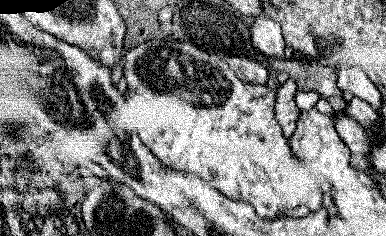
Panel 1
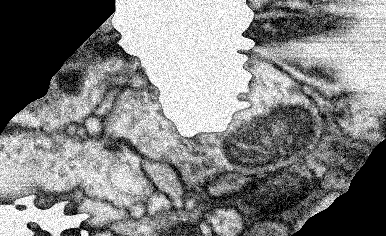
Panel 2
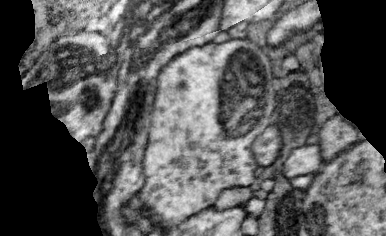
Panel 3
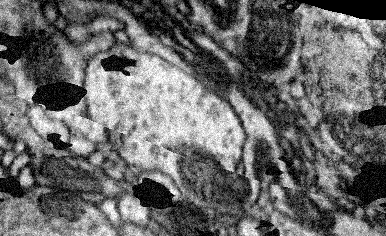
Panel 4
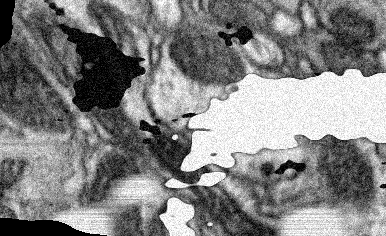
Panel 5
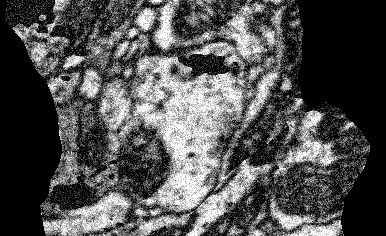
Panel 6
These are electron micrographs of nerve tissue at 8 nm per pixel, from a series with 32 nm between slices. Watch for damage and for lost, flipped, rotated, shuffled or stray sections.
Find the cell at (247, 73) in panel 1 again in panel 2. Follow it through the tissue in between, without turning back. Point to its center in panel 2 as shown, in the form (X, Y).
(232, 183)

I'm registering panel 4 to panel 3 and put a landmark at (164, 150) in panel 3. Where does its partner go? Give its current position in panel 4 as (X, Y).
(159, 77)

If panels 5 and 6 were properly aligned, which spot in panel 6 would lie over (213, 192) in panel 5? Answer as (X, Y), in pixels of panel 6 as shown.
(269, 111)

